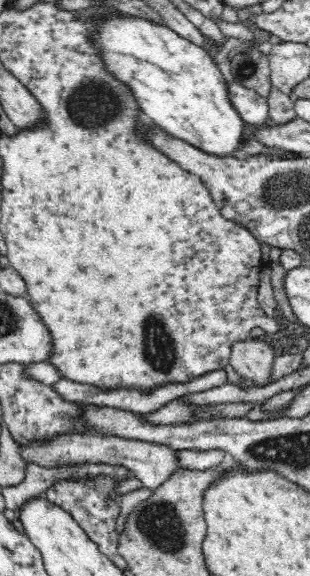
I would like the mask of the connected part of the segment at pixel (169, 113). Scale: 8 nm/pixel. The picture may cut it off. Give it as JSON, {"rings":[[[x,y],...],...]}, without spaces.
{"rings":[[[109,16],[99,21],[96,42],[99,44],[98,48],[101,48],[107,70],[113,72],[133,91],[141,114],[148,122],[165,131],[167,135],[183,140],[211,155],[242,156],[239,148],[244,143],[241,136],[245,122],[228,98],[229,82],[223,77],[207,49],[179,36],[167,25],[155,24],[143,17],[134,16]]]}

